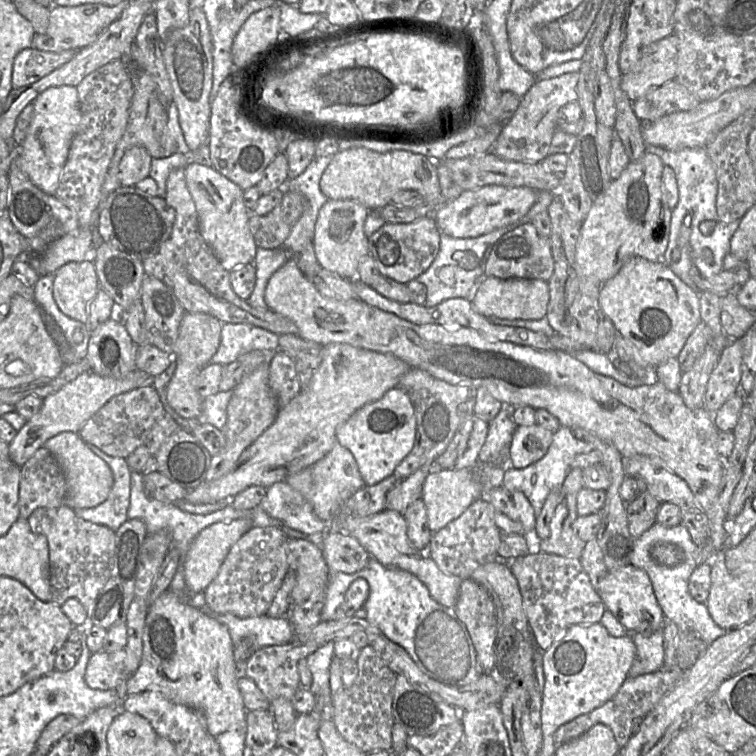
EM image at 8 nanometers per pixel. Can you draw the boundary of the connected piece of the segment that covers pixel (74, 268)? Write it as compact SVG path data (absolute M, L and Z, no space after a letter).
M68 262L53 275L52 296L59 310L71 319L86 323L89 304L99 287L94 263Z

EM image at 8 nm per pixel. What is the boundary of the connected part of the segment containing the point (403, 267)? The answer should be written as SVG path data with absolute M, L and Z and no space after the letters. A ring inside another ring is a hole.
M433 216L421 217L411 223L385 223L369 237L369 253L382 276L407 284L434 261L440 247L440 233Z

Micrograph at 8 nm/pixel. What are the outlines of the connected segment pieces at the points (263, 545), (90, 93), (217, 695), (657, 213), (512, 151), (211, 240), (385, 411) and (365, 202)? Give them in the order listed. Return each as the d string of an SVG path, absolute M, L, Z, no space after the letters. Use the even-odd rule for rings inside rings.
M252 527L229 550L217 576L204 591L208 607L239 618L266 615L289 570L286 543L288 536L279 527Z
M119 59L91 72L76 88L81 122L72 139L55 197L76 213L80 227L91 228L92 215L100 200L102 184L116 146L127 127L133 87Z
M168 589L165 592L163 592L148 607L146 618L145 618L145 623L144 623L142 643L143 643L143 652L142 652L142 658L141 658L139 667L134 674L128 677L126 681L125 689L126 689L127 695L140 693L146 690L160 692L165 698L167 698L171 702L174 702L176 704L181 704L181 705L184 705L184 706L187 706L189 708L199 711L203 715L206 721L208 732L214 737L218 736L219 734L225 731L235 730L235 729L246 726L246 711L247 710L244 706L243 697L241 695L241 692L239 690L238 683L237 683L238 673L237 673L237 667L236 667L234 654L233 654L234 646L233 646L228 628L224 624L207 616L199 609L194 608L184 603L176 594L174 594L172 591Z
M646 151L638 160L629 162L603 195L592 203L580 225L576 244L574 270L578 276L597 279L602 285L631 257L662 261L671 219L662 186L663 167L657 155Z
M569 72L549 79L535 80L521 99L514 115L503 124L491 151L508 161L540 163L548 155L552 137L558 129L559 110L578 98L576 92L578 79L578 72Z
M191 162L185 167L188 190L195 203L199 231L212 249L222 267L231 272L235 268L253 263L257 245L249 227L251 212L243 202L243 190L218 172L213 166Z
M398 387L358 409L336 430L336 442L352 453L366 485L393 475L396 466L412 450L414 441L414 410L408 396Z
M364 147L340 150L332 156L331 162L323 172L320 189L328 200L354 200L369 210L380 209L391 203L393 195L400 190L417 191L435 210L448 202L442 200L437 163L422 154L405 150L382 153Z

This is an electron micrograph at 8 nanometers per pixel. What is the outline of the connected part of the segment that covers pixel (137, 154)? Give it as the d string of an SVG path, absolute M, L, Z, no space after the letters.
M141 146L128 149L119 164L119 179L122 186L135 186L149 176L152 157Z

